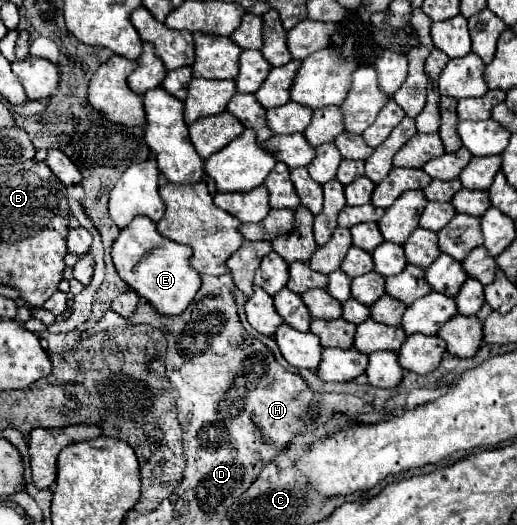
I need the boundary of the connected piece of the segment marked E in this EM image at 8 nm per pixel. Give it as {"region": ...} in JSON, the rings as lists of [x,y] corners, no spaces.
{"region":[[[135,216],[135,220],[121,230],[113,244],[113,264],[121,276],[141,298],[151,302],[159,314],[175,316],[183,312],[195,298],[201,276],[189,264],[191,246],[177,244],[157,232],[157,224],[147,216]]]}

